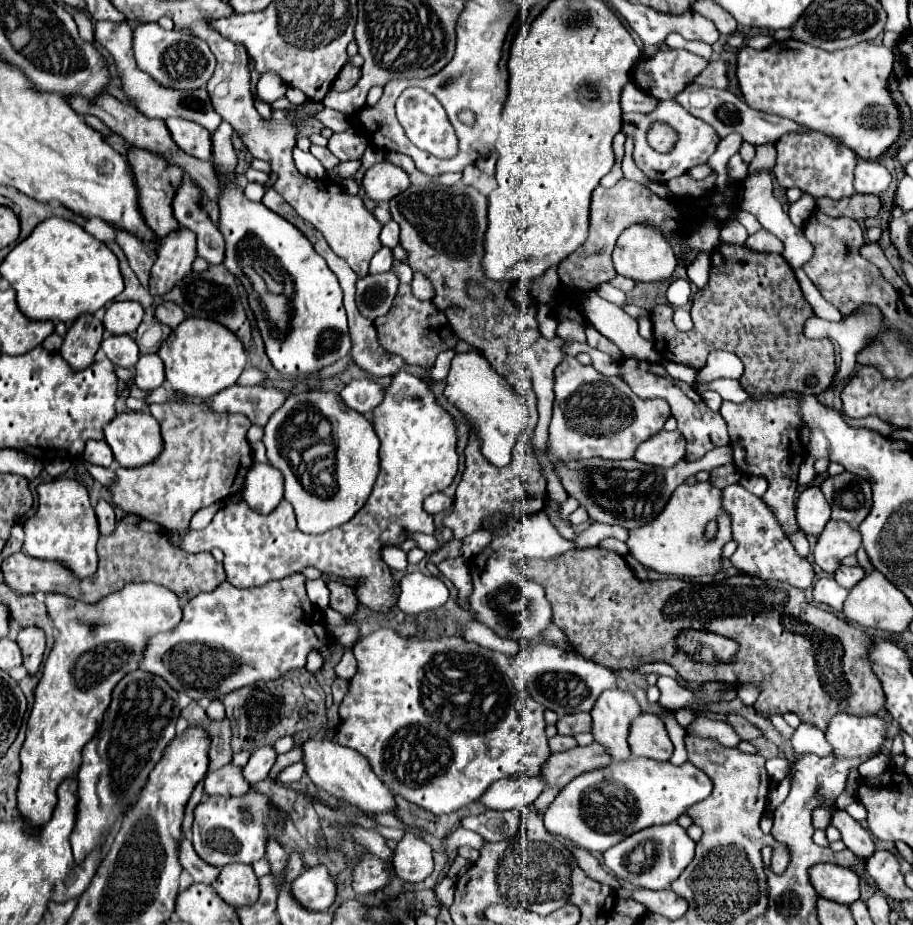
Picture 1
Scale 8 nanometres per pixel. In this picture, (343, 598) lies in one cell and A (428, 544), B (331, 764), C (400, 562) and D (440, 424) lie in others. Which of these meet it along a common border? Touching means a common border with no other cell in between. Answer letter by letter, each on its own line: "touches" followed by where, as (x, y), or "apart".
A: apart
B: apart
C: apart
D: touches (355, 595)

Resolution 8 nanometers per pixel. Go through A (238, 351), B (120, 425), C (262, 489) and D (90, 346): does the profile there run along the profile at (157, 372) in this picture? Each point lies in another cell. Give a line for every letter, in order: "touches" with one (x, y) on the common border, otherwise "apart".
A: touches (163, 366)
B: apart
C: apart
D: apart

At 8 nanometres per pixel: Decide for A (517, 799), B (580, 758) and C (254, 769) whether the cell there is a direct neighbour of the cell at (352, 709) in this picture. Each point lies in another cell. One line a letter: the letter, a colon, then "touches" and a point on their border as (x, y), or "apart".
A: touches (506, 776)
B: touches (545, 763)
C: apart

